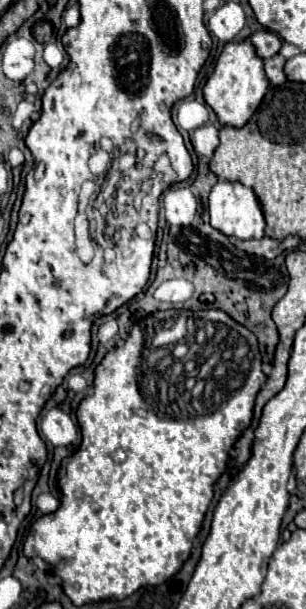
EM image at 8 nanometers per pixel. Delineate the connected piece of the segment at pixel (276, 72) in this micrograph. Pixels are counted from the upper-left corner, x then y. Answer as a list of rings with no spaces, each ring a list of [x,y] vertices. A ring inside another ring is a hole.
[[[281,53],[265,61],[265,75],[267,75],[267,79],[269,79],[269,85],[271,85],[271,87],[277,87],[277,83],[285,83],[283,63],[285,63],[285,59],[281,57]]]

